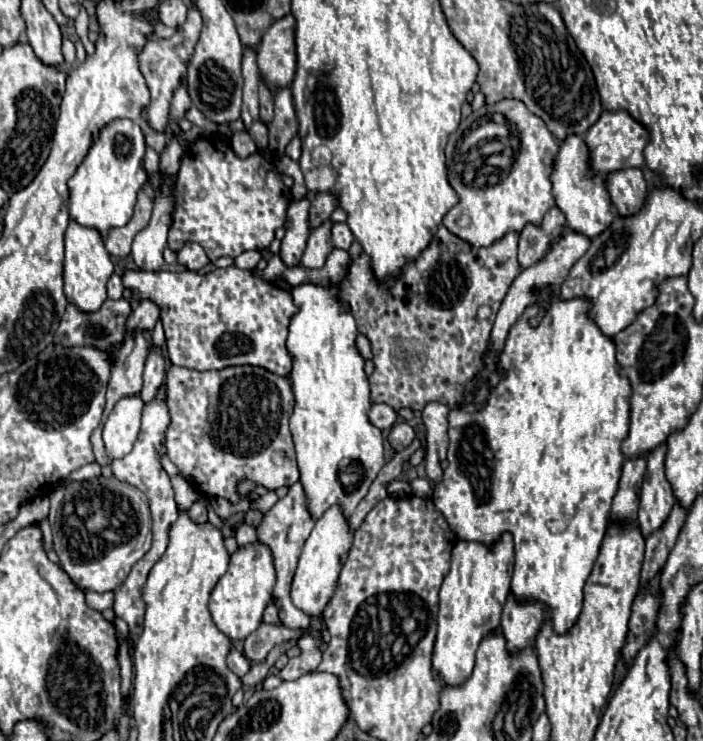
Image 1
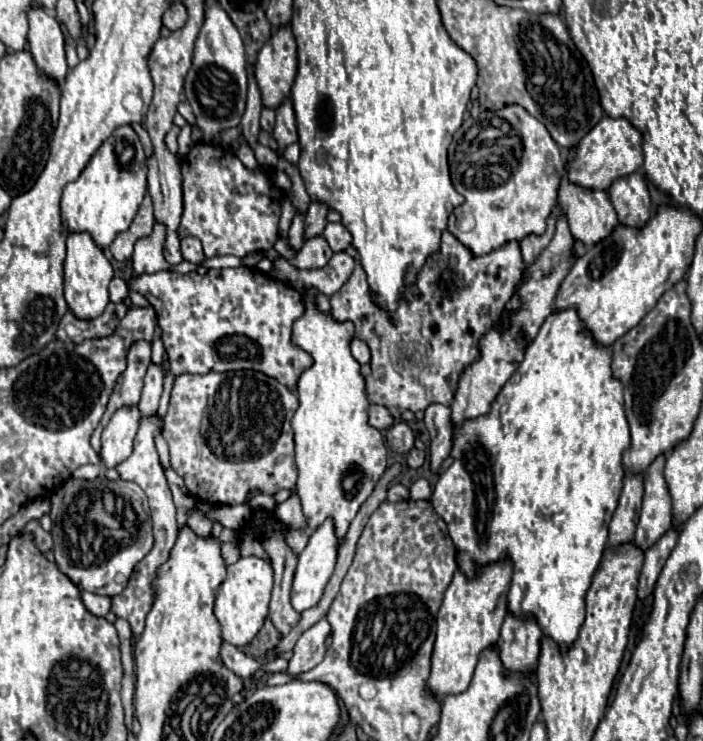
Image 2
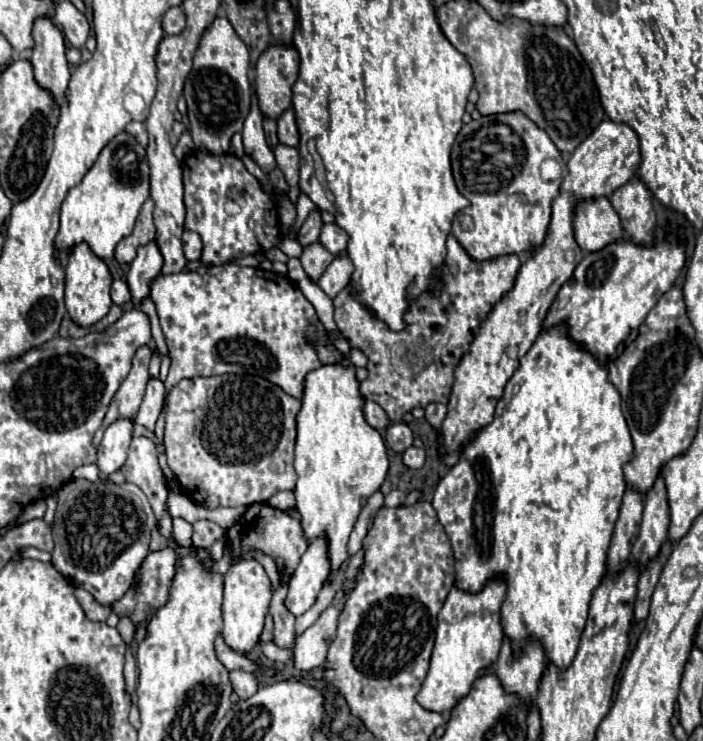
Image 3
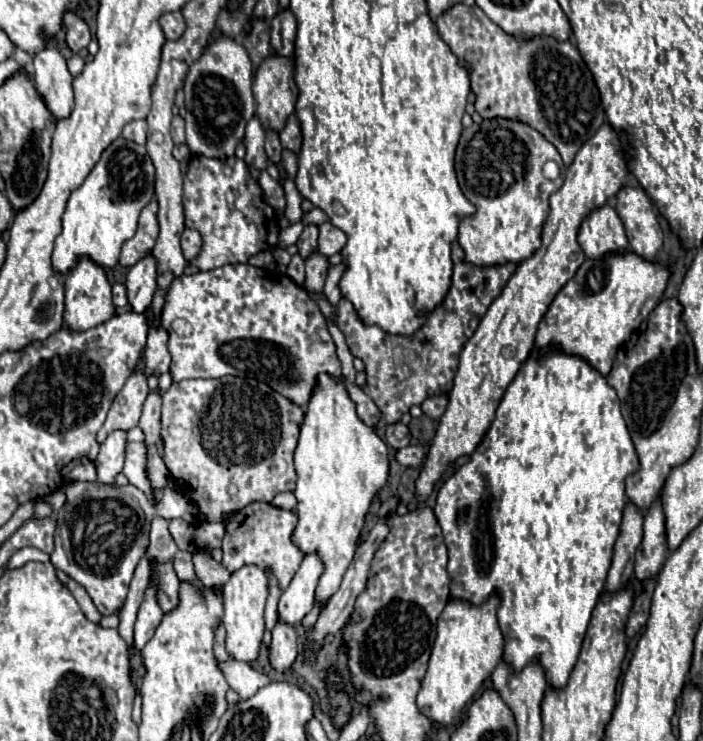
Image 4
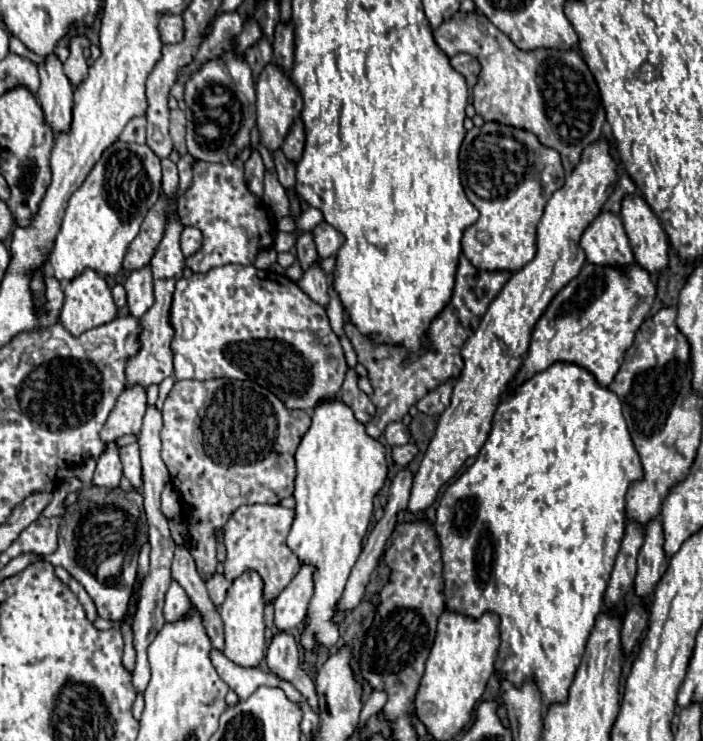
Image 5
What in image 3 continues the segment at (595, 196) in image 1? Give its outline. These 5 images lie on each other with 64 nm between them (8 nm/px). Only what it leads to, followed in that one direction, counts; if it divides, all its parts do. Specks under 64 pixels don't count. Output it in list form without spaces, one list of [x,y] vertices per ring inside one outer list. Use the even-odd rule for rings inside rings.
[[[608,198],[586,200],[574,212],[574,236],[582,250],[598,252],[600,248],[622,240],[624,230]]]

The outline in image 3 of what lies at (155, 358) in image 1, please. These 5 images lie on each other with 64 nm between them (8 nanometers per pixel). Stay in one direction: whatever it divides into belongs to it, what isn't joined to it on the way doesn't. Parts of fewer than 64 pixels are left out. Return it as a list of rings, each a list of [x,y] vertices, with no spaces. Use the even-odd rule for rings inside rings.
[[[148,380],[146,396],[144,396],[144,400],[142,400],[142,406],[140,406],[136,424],[142,424],[146,430],[154,432],[156,420],[158,420],[158,416],[160,416],[160,412],[162,412],[164,394],[166,394],[166,388],[164,388],[164,384],[162,384],[160,380]]]

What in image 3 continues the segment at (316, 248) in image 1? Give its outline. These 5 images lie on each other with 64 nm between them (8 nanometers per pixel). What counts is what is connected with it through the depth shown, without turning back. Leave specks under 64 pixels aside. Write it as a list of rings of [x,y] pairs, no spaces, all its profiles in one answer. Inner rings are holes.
[[[320,242],[304,248],[304,252],[300,256],[300,262],[302,262],[306,274],[314,284],[320,280],[320,276],[324,274],[324,270],[330,266],[332,260],[334,260],[334,256]]]

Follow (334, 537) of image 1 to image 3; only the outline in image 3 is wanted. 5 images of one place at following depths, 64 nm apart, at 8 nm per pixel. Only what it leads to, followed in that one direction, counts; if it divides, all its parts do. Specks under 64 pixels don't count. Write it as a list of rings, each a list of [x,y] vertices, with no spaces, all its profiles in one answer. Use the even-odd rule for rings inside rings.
[[[316,538],[304,552],[288,584],[288,596],[284,604],[288,604],[288,610],[294,616],[302,616],[306,610],[310,610],[310,606],[316,602],[318,592],[322,590],[328,572],[330,572],[330,562],[328,562],[326,540]]]

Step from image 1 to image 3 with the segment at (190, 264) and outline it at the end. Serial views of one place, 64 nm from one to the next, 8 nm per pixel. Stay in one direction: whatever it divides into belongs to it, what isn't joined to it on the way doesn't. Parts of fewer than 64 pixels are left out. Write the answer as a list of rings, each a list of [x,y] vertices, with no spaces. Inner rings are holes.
[[[184,230],[182,234],[182,244],[184,244],[184,256],[188,262],[192,260],[200,260],[200,254],[202,254],[202,240],[196,232],[188,232]]]

